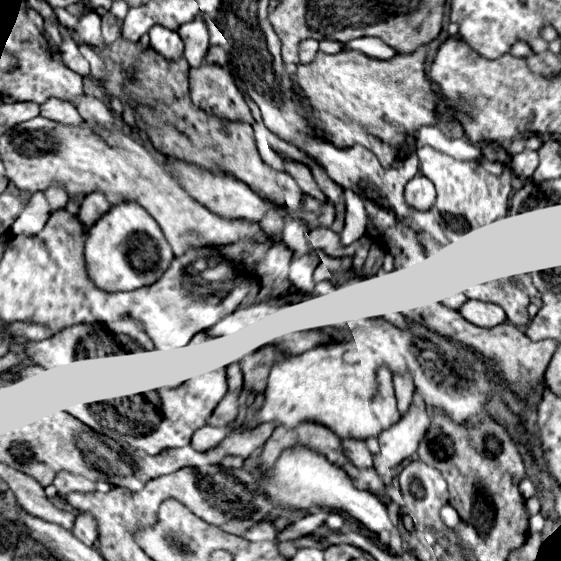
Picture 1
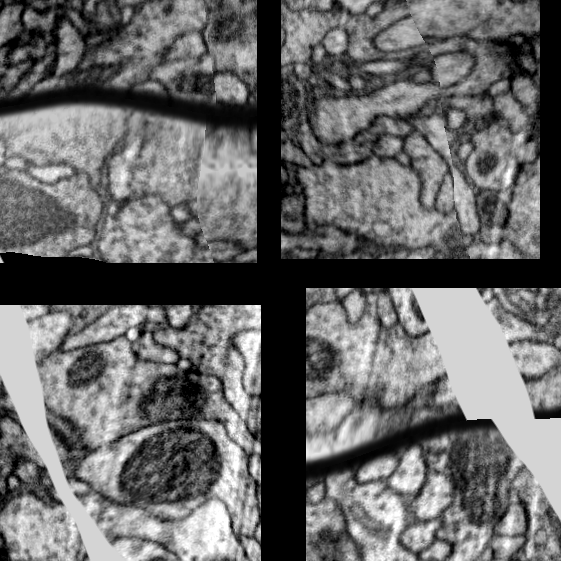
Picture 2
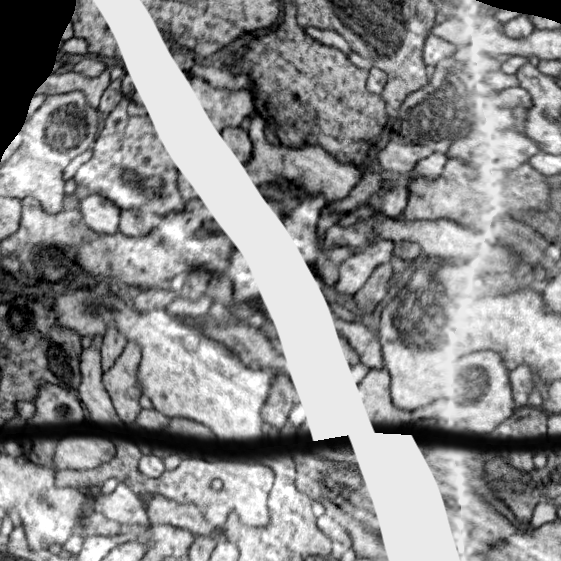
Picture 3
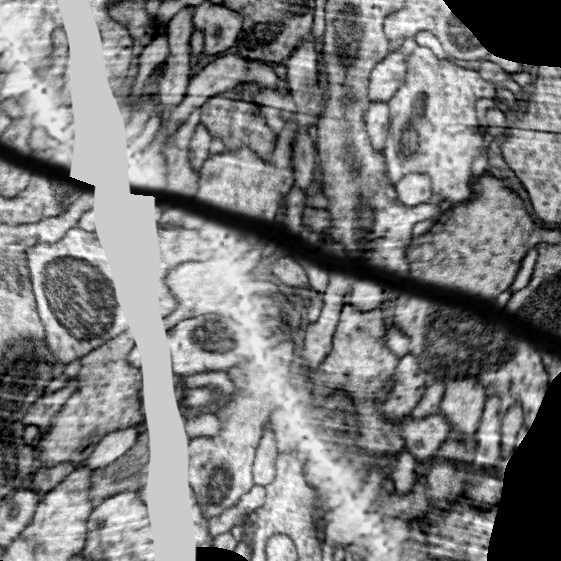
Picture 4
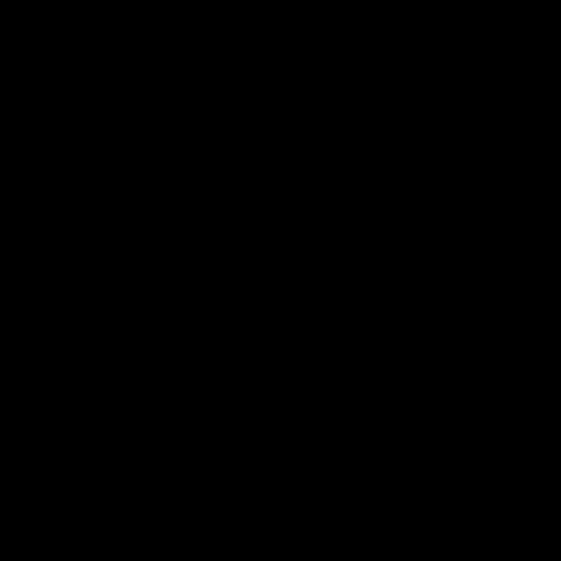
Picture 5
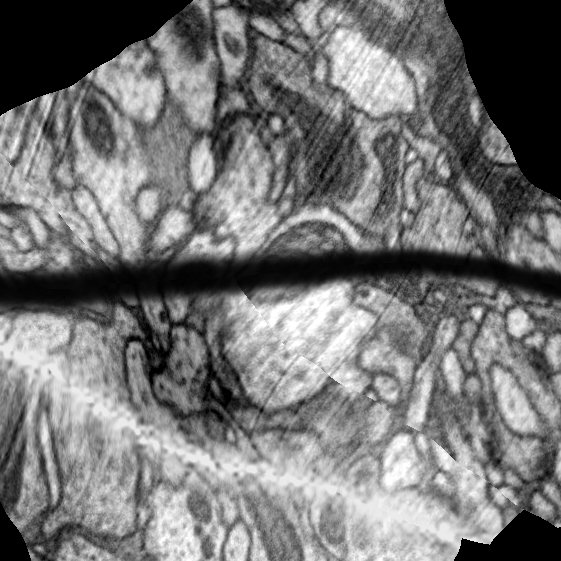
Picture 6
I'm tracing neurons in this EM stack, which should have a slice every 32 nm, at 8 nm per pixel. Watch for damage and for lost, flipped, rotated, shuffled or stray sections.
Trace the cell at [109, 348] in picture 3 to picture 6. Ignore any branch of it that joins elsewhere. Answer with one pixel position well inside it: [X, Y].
[293, 452]

